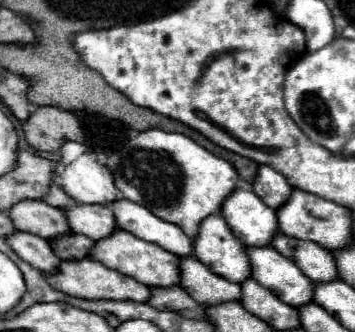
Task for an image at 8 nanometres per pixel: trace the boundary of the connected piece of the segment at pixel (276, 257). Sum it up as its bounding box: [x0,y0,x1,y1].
[247,248,315,308]

